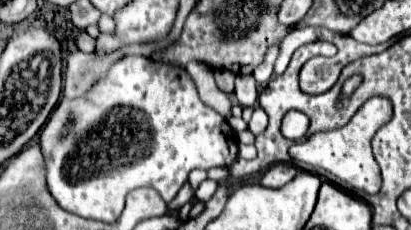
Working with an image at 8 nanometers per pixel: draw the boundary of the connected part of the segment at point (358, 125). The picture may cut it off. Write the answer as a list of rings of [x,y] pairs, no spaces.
[[[371,98],[363,104],[363,108],[351,118],[351,122],[339,130],[331,132],[315,132],[303,142],[295,142],[289,148],[293,162],[307,162],[311,166],[319,166],[337,178],[349,182],[353,188],[363,190],[367,194],[375,194],[381,188],[379,166],[371,154],[371,138],[373,134],[391,118],[391,104],[385,98]]]

